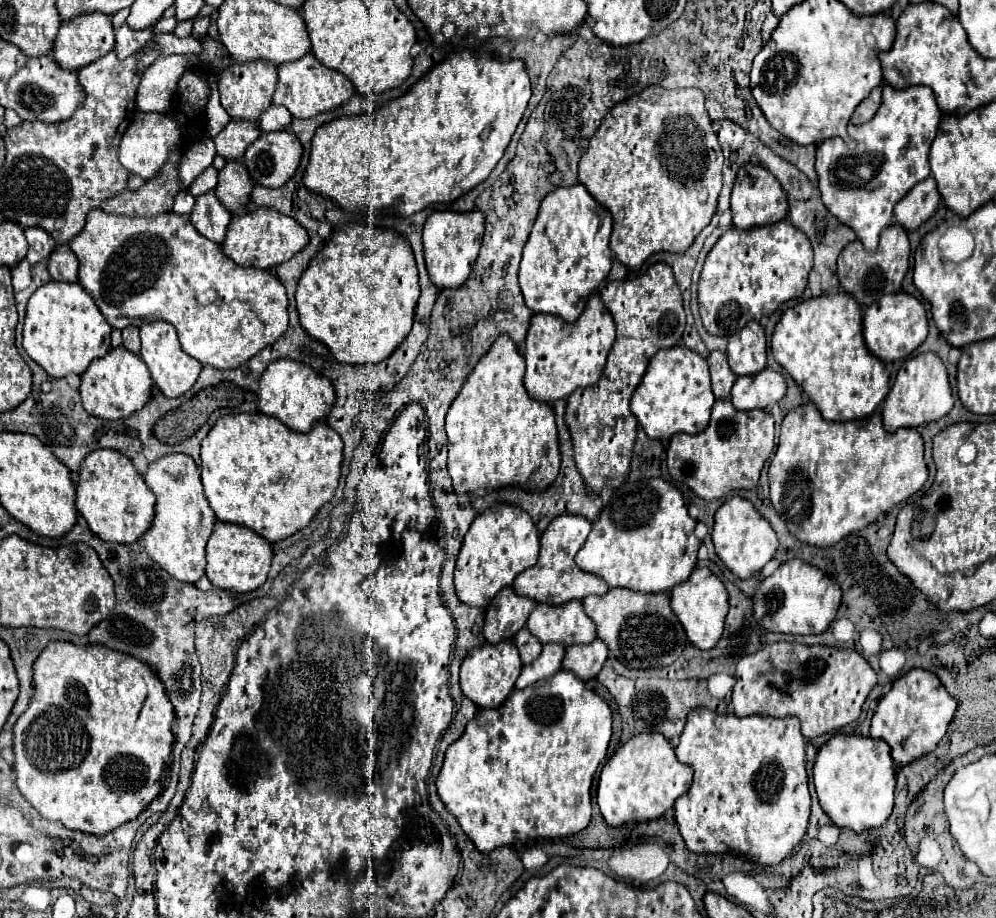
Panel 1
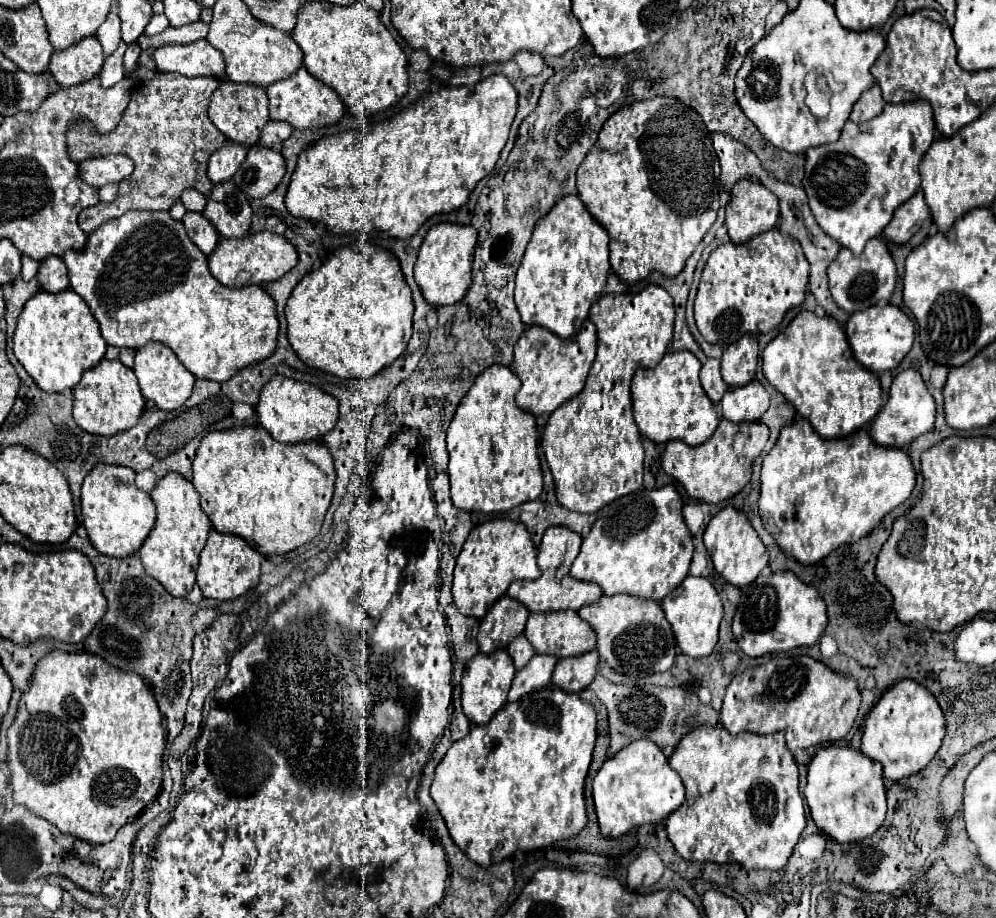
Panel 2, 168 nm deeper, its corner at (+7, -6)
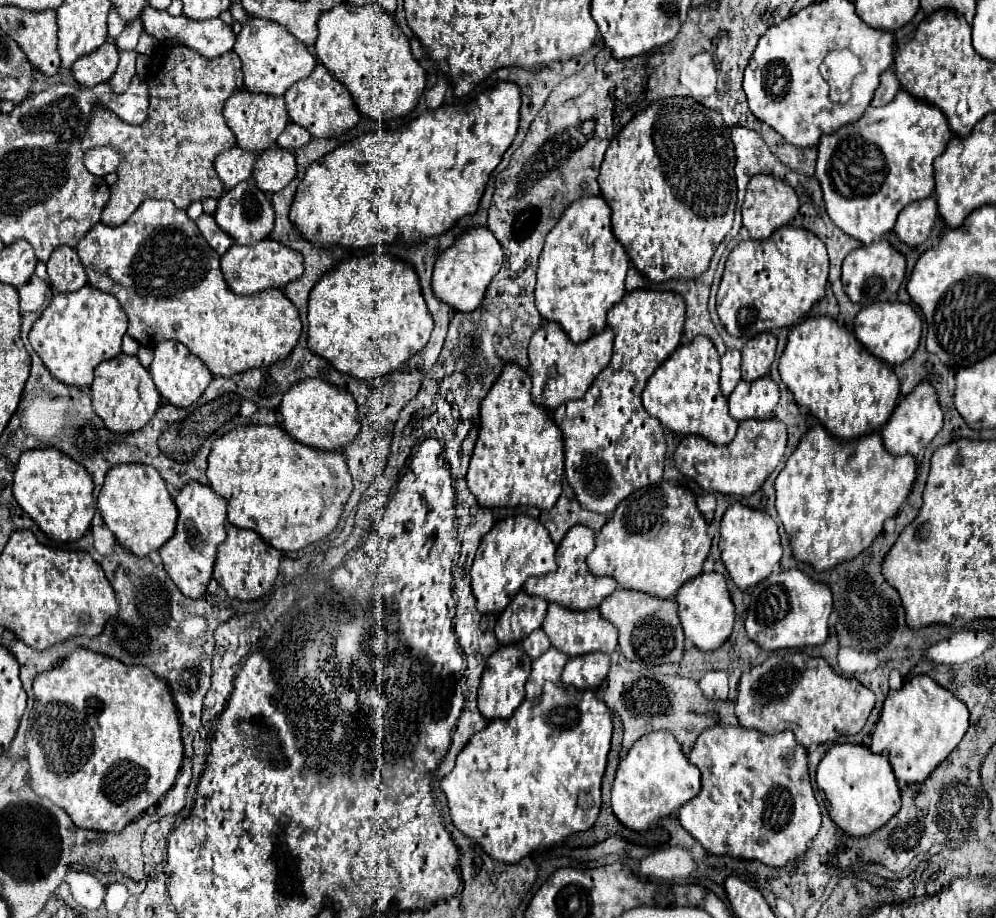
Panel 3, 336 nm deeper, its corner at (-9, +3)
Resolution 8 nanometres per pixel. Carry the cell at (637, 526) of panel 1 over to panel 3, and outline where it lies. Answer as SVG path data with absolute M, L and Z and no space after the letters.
M662 481L634 491L624 499L596 535L596 547L586 557L592 575L608 575L624 589L648 593L658 599L674 599L676 591L696 575L710 553L708 525L696 507L692 491Z

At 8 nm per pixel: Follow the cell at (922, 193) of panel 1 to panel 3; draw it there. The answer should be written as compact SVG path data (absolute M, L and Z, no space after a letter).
M934 197L914 201L908 207L904 207L902 213L898 215L894 231L902 243L916 247L930 237L936 217L938 217L938 205Z

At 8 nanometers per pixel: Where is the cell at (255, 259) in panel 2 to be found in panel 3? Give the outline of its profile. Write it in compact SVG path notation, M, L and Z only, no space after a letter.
M262 239L260 243L254 243L254 245L234 243L228 249L228 253L222 255L220 259L222 259L224 281L236 295L256 295L256 293L272 289L272 287L282 289L284 285L296 281L304 271L302 255L272 239Z

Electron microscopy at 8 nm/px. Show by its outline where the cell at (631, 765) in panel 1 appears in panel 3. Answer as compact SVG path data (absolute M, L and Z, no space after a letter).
M654 731L640 737L620 761L612 787L612 811L622 825L634 831L646 831L656 819L674 815L698 793L700 771L686 759L672 733Z

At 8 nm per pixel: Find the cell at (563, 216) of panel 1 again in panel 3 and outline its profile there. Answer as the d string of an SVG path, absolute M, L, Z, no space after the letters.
M584 197L572 203L560 217L560 223L548 233L546 245L540 255L538 283L536 283L536 307L548 321L556 321L574 343L582 343L592 335L606 329L606 313L626 295L624 279L630 267L630 259L622 243L614 237L610 225L610 209L602 197Z

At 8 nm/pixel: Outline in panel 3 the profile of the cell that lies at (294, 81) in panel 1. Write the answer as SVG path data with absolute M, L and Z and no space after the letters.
M320 63L310 73L310 77L292 85L284 93L284 101L286 101L286 111L288 111L290 119L294 123L302 125L304 129L308 129L310 135L314 135L314 137L340 137L346 131L350 131L360 119L360 113L354 107L354 101L352 101L348 89L344 89L344 85L338 83Z

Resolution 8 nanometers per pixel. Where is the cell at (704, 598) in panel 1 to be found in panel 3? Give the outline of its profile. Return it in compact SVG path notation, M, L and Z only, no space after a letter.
M700 573L684 583L676 593L676 603L684 635L694 643L694 647L702 651L714 651L730 637L734 625L734 603L730 599L726 579L720 573Z

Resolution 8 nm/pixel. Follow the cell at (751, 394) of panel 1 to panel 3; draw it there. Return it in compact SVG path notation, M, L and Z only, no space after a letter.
M766 375L764 379L756 379L756 383L740 381L738 387L728 397L730 415L736 421L744 419L770 419L774 407L778 405L778 385Z

